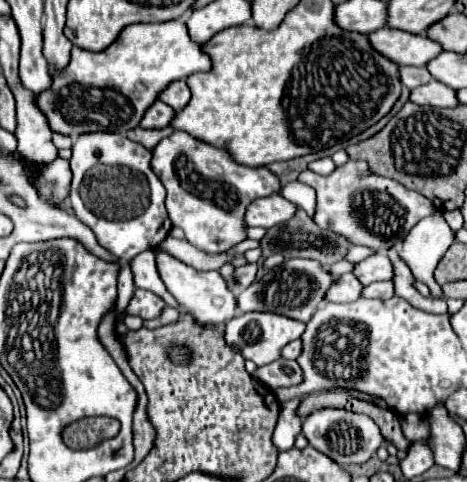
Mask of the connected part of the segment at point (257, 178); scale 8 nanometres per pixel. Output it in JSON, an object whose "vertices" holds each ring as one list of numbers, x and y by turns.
{"vertices":[[175,131,153,149,151,167,167,189,167,211,169,211,171,223,175,227,181,227,185,233,185,239,191,245,203,249,205,253,225,253,231,247,245,241,247,225,243,217,245,217,247,205,257,197,267,197,267,195,279,193,281,189,279,177,275,177,275,173,271,173,267,167,239,165,237,161,231,161,231,155,225,149,213,149,213,145,207,145,197,137,189,137,185,131]]}

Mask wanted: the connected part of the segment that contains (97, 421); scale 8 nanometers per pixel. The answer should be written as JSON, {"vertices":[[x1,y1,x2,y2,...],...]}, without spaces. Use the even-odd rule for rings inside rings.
{"vertices":[[89,417,68,425,62,436,71,449,91,449,101,441,115,437,119,430,120,423,116,419]]}

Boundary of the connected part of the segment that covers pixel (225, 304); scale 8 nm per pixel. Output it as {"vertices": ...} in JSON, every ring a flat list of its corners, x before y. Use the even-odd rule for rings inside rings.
{"vertices":[[155,249,155,259,157,259,157,271,167,287,167,291,179,301,181,309,191,313,197,323,201,325,223,325,229,319,235,317,237,313,237,301,235,295,227,289,227,283,217,271,197,271,183,261,171,257,169,253,163,253,161,249]]}

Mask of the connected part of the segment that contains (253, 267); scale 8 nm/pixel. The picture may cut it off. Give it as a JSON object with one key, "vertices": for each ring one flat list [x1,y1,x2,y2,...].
{"vertices":[[247,263,247,265,235,269,235,277,239,279,241,287,251,285,255,281,255,275,257,275,257,263]]}

